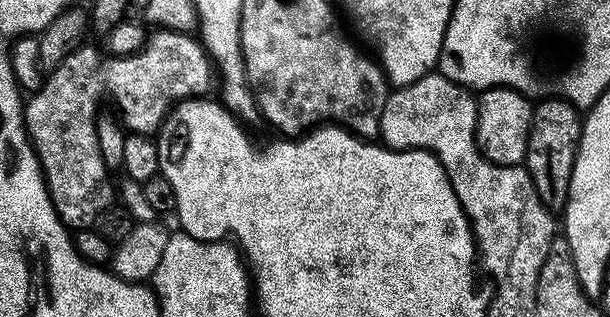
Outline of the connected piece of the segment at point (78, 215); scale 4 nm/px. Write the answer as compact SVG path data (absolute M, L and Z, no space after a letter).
M161 29L153 32L143 48L134 55L105 56L96 49L75 49L45 76L44 84L29 96L32 98L27 98L24 106L24 130L28 132L36 157L40 160L40 169L44 172L44 182L48 185L54 211L60 216L60 222L72 231L93 228L98 215L114 201L114 185L108 182L110 174L104 166L96 134L96 119L103 93L114 100L121 113L128 118L126 127L129 132L152 135L159 130L161 122L174 105L194 97L204 97L207 89L214 85L212 59L192 33Z

